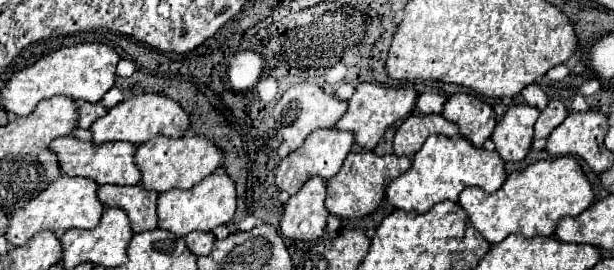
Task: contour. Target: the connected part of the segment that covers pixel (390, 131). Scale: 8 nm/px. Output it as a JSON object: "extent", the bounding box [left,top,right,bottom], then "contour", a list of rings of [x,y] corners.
{"extent":[374,127,396,155],"contour":[[[388,127],[384,131],[384,135],[382,135],[382,139],[378,141],[378,145],[374,147],[374,153],[378,153],[378,155],[392,153],[392,137],[394,137],[394,133],[396,133],[396,127]]]}

